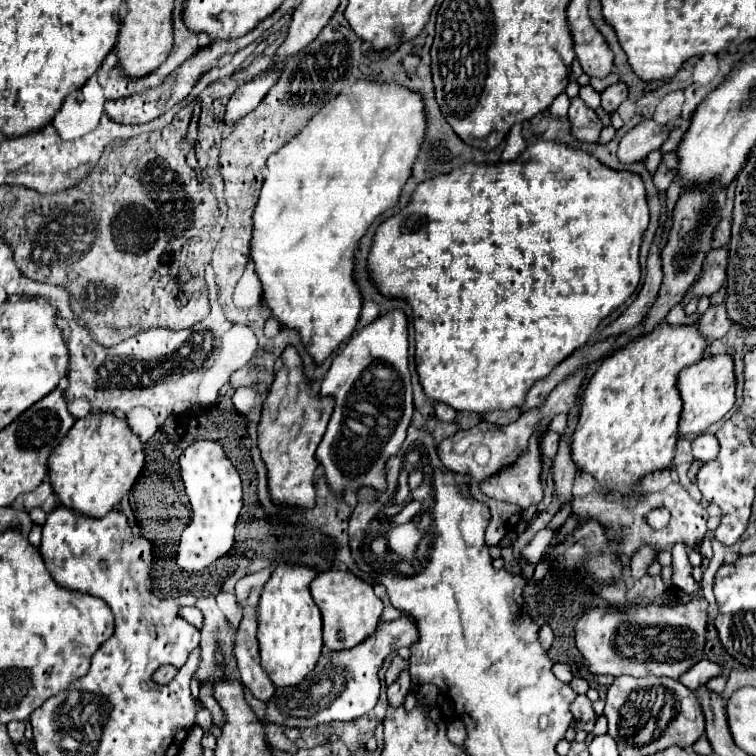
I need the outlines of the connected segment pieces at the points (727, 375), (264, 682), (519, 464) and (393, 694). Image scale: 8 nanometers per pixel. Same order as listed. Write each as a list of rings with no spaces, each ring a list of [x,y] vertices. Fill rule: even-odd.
[[[708,355],[702,361],[686,367],[678,375],[678,391],[684,401],[682,419],[680,419],[680,435],[700,435],[710,425],[718,423],[734,405],[736,393],[736,375],[734,375],[734,359],[732,355]]]
[[[246,605],[242,621],[236,629],[236,645],[234,657],[238,661],[240,681],[248,687],[256,699],[268,701],[274,693],[274,683],[270,681],[266,669],[260,663],[258,655],[258,641],[256,641],[256,605]]]
[[[538,435],[536,439],[532,439],[532,447],[528,449],[528,453],[516,461],[516,467],[512,467],[512,471],[502,471],[502,475],[486,479],[482,487],[488,497],[520,505],[522,509],[540,503],[544,493],[540,483]]]
[[[404,669],[404,671],[398,675],[398,679],[394,681],[394,685],[388,687],[388,703],[390,703],[390,705],[400,705],[400,703],[404,703],[404,697],[406,697],[408,689],[410,689],[410,673],[408,673],[408,669]]]

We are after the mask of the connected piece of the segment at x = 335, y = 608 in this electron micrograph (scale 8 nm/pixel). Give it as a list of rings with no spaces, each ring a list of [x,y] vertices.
[[[330,569],[330,571],[318,573],[316,579],[310,583],[310,593],[322,613],[324,645],[330,651],[352,649],[376,633],[378,621],[382,615],[382,601],[374,595],[372,585],[358,579],[350,571]]]

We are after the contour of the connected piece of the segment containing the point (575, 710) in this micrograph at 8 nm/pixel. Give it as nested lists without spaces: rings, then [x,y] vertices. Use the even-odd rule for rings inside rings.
[[[578,695],[576,701],[572,703],[570,711],[572,711],[572,715],[574,715],[576,721],[586,721],[586,723],[590,723],[590,721],[596,719],[596,713],[594,713],[594,709],[592,709],[592,703],[590,703],[590,699],[588,699],[586,695]]]

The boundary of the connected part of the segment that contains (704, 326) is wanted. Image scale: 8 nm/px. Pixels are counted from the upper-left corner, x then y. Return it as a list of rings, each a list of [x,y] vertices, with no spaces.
[[[726,303],[710,305],[708,311],[702,315],[702,321],[700,321],[700,331],[704,331],[704,335],[710,341],[726,335],[730,327],[732,327],[732,319],[728,317]]]

